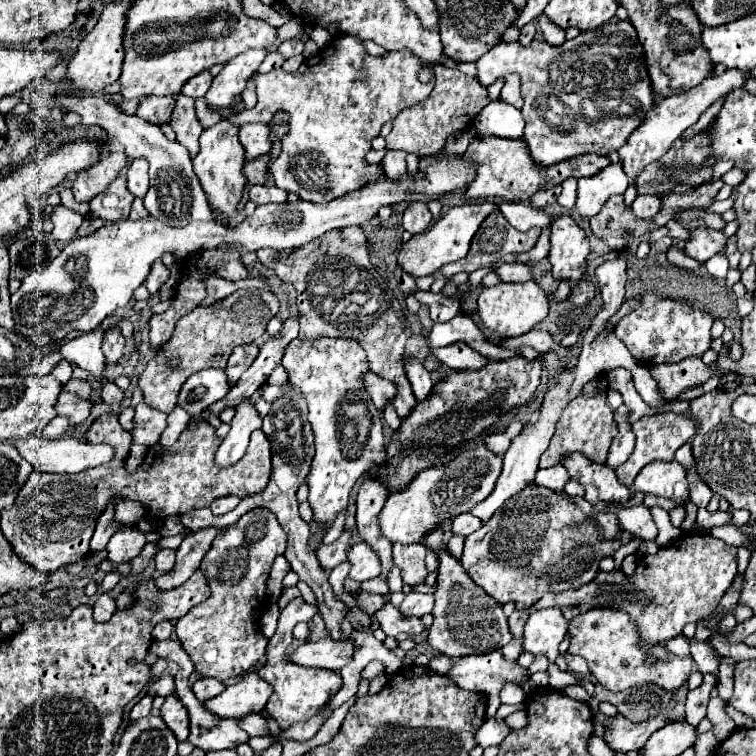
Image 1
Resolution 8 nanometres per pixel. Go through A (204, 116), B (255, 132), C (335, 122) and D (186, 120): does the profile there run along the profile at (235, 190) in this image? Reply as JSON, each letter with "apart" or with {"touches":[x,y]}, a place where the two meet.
{"A":{"touches":[213,124]},"B":{"touches":[241,144]},"C":{"touches":[232,123]},"D":{"touches":[198,143]}}

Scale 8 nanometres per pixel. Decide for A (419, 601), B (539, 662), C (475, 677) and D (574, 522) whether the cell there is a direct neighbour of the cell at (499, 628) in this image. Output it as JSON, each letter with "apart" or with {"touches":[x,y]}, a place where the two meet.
{"A":{"touches":[433,604]},"B":"apart","C":{"touches":[477,654]},"D":{"touches":[479,586]}}

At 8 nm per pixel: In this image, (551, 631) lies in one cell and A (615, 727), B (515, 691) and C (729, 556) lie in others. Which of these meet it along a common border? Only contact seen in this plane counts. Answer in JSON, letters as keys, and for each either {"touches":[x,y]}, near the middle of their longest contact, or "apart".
{"A":"apart","B":"apart","C":{"touches":[552,607]}}

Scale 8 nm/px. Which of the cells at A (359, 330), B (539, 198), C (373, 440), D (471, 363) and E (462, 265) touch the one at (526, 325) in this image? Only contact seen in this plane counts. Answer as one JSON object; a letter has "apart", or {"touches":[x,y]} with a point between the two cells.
{"A":"apart","B":"apart","C":"apart","D":"apart","E":"apart"}

